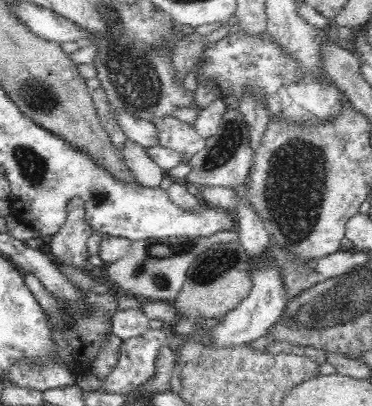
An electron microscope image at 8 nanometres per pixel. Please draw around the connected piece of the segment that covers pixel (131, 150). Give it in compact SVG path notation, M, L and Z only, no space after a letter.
M130 138L123 142L123 146L122 157L139 183L144 187L160 186L166 172L156 165L148 150Z

